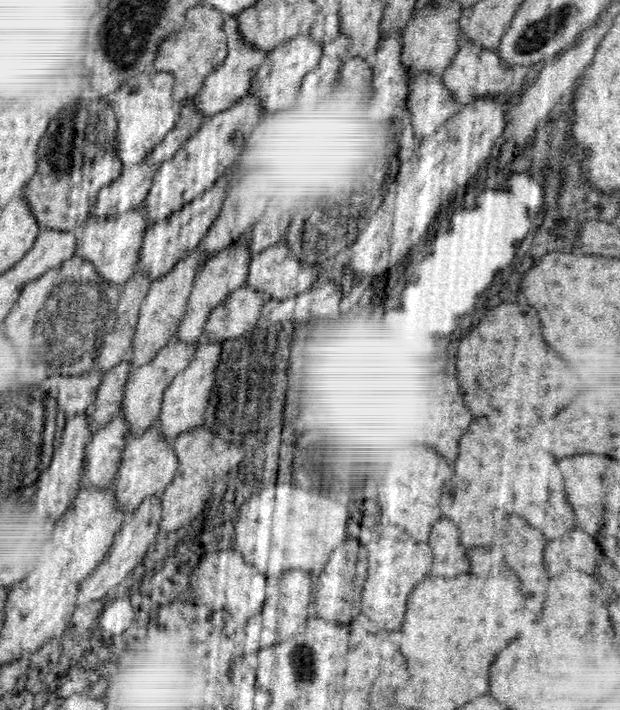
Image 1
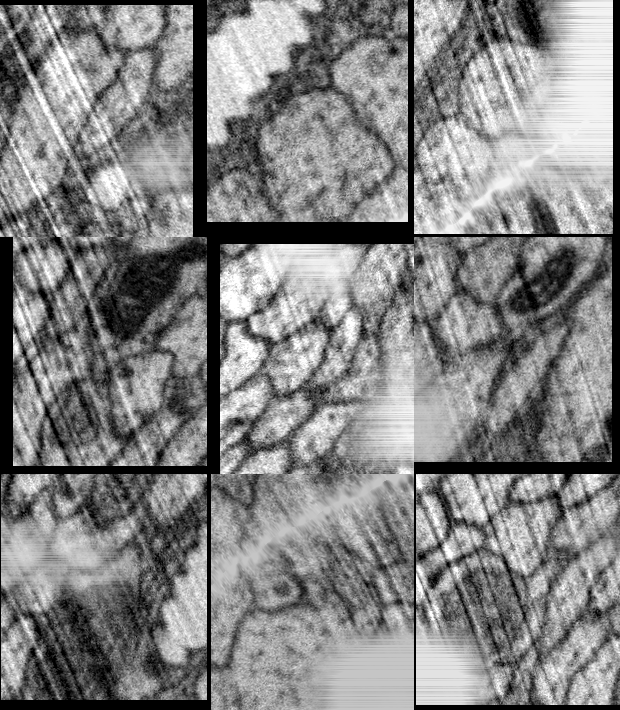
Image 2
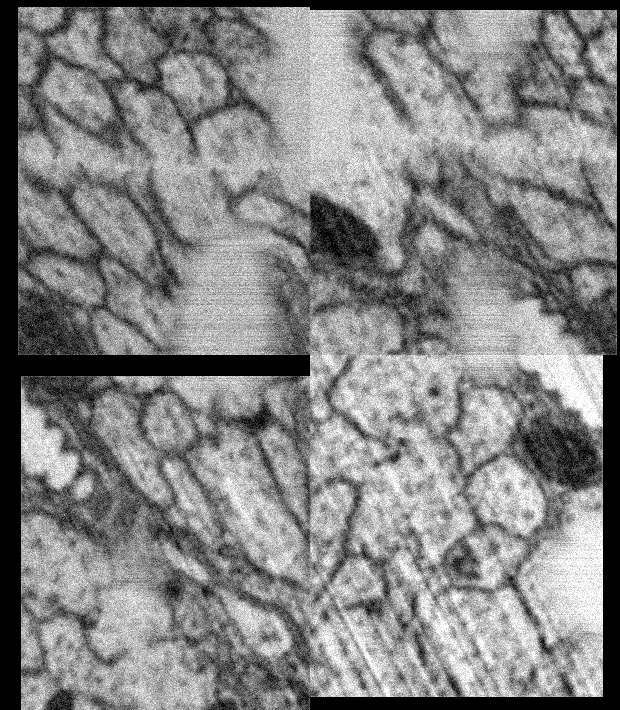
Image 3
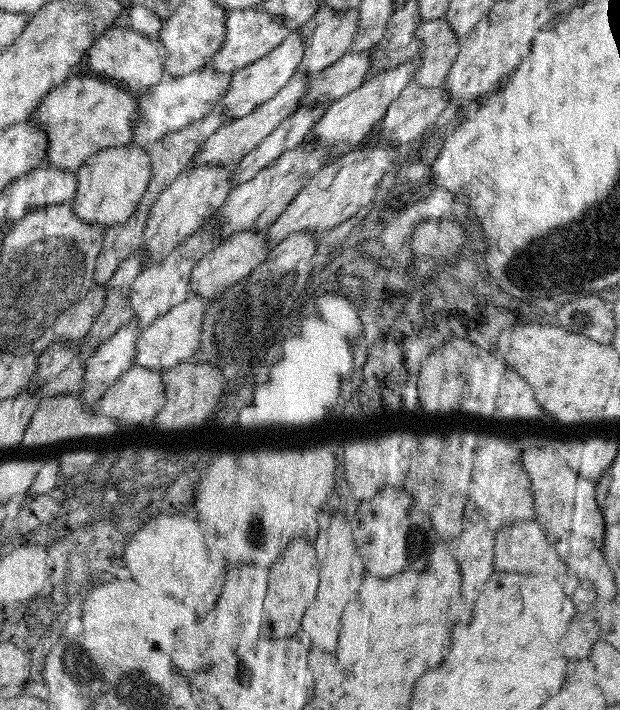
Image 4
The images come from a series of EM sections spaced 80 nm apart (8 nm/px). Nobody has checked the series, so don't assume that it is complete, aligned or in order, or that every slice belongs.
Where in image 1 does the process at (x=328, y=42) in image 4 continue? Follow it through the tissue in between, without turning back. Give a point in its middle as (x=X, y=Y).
(x=277, y=84)

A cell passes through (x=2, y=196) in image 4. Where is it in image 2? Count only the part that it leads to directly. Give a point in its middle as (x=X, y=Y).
(x=462, y=540)

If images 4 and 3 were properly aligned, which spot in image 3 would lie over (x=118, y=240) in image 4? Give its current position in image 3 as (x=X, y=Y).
(x=177, y=248)

